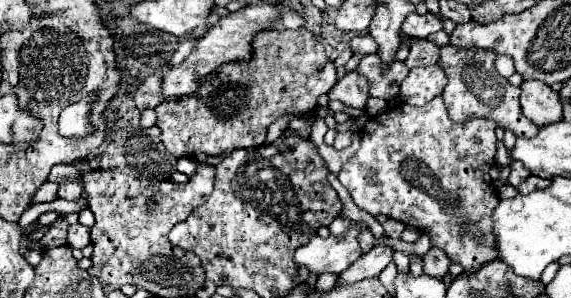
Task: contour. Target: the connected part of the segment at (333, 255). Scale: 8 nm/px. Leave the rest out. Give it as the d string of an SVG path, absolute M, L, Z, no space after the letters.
M353 222L351 232L343 240L337 240L333 236L321 238L315 234L309 244L299 246L295 250L293 262L297 266L307 268L311 274L317 274L317 276L323 272L331 272L331 274L343 272L345 268L349 268L349 264L353 264L353 260L361 256L361 248L357 242L357 230L363 226L365 224Z

